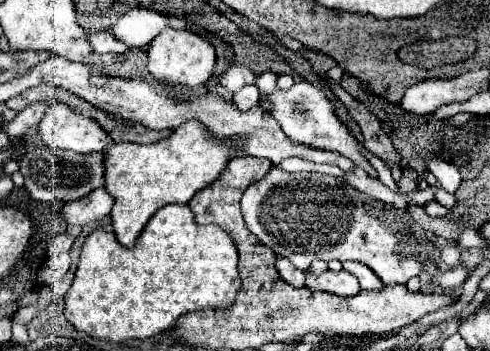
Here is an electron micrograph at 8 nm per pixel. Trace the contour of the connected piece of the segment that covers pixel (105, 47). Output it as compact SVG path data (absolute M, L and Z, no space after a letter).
M88 33L90 43L94 47L96 53L124 53L130 51L130 47L126 43L122 43L120 39L116 39L112 33Z

